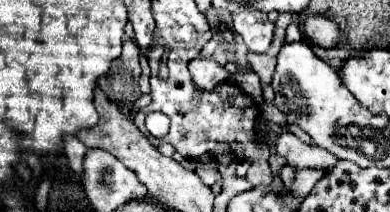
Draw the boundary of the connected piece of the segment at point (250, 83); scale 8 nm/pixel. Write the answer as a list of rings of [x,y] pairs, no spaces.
[[[253,71],[247,73],[237,72],[232,75],[230,82],[244,89],[244,92],[252,96],[252,98],[262,97],[263,89],[260,84],[260,78]]]

